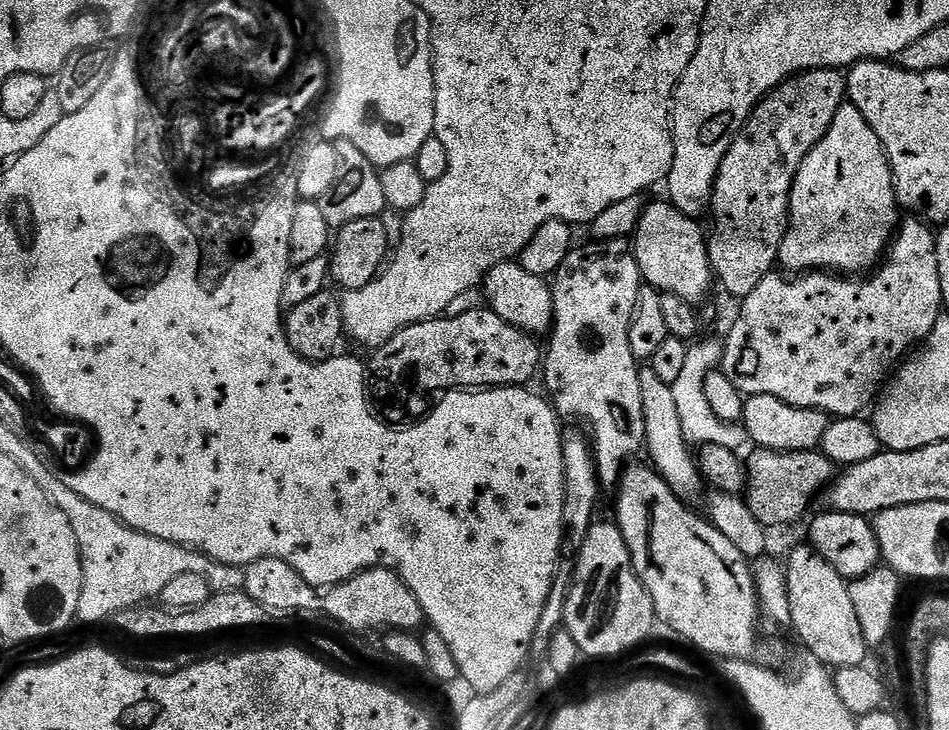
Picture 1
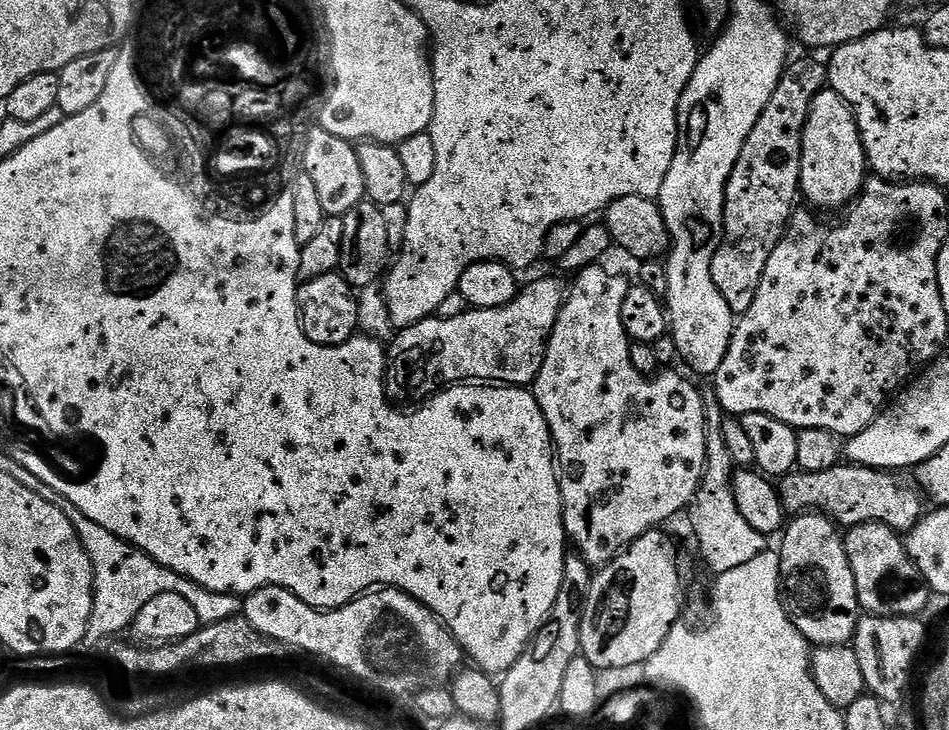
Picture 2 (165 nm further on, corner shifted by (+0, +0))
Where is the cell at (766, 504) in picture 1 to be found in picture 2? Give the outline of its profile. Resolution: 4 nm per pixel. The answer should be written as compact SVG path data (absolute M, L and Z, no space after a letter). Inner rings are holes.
M841 462L822 474L793 470L779 481L778 489L785 513L823 514L844 530L859 524L884 524L888 528L893 528L898 534L907 534L918 523L920 517L925 515L926 500L911 483L903 484L894 477L895 475L881 472L878 468L862 468L858 464Z

